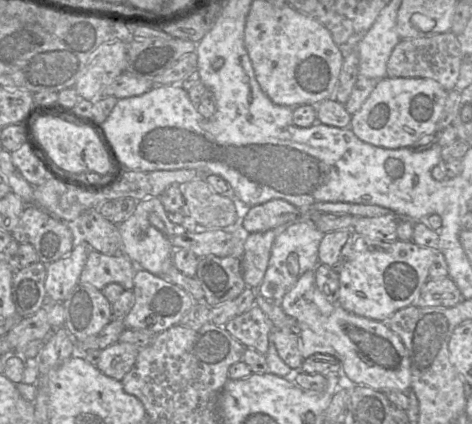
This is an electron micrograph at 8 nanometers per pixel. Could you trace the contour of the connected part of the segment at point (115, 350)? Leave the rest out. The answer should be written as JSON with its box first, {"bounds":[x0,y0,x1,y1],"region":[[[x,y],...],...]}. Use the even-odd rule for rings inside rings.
{"bounds":[96,343,140,381],"region":[[[130,343],[112,344],[101,351],[96,367],[104,375],[121,381],[132,369],[140,348]]]}

